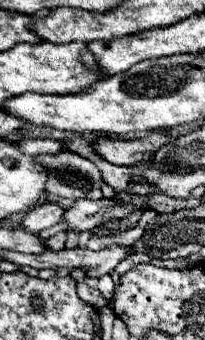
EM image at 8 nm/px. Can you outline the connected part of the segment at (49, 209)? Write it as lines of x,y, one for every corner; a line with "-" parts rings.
47,201
39,207
33,207
25,219
23,219
23,229
31,231
31,233
39,233
47,227
53,227
55,223
59,223
63,219
63,207
57,201

